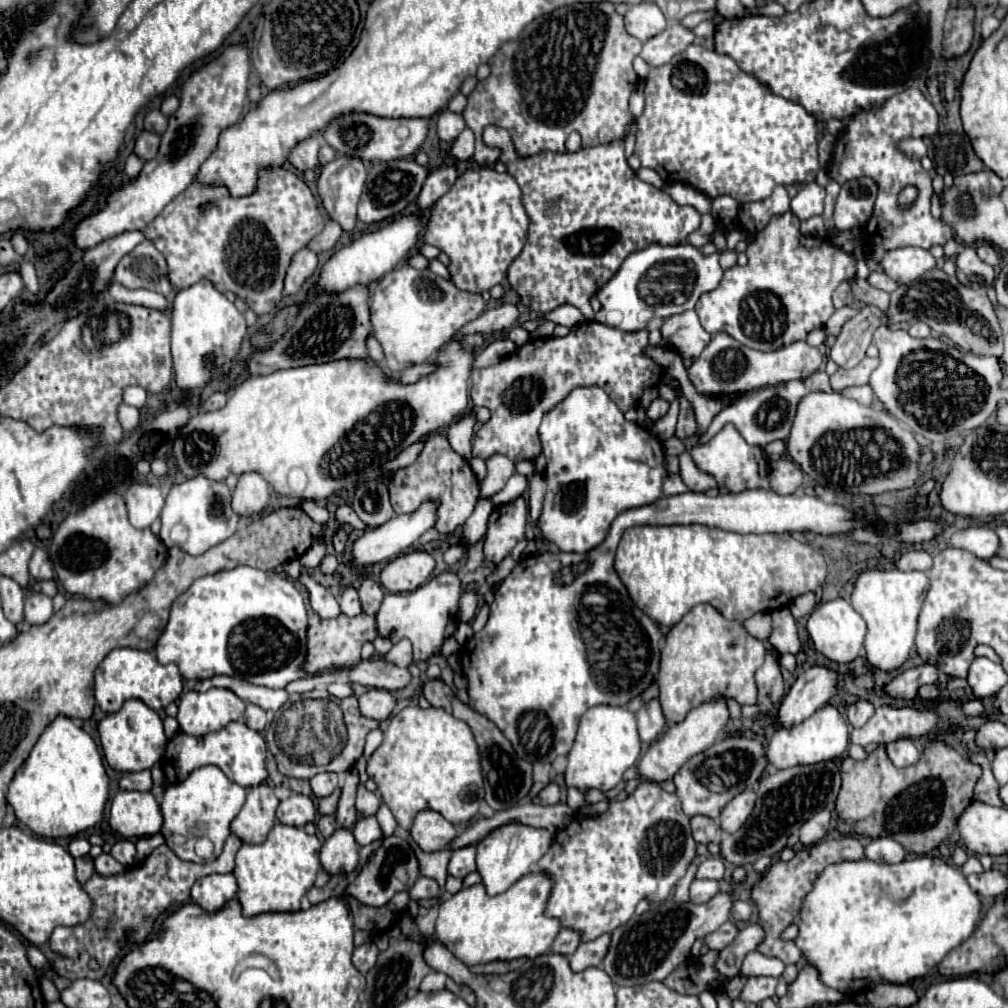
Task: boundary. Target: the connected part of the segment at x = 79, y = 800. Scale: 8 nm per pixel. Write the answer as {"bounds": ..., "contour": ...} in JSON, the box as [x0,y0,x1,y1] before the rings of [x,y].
{"bounds":[6,717,108,839],"contour":[[[68,717],[54,719],[44,729],[38,743],[32,747],[26,763],[22,763],[22,767],[16,771],[6,799],[14,807],[16,817],[34,835],[44,837],[44,839],[74,837],[74,835],[86,831],[88,827],[94,827],[102,819],[104,805],[108,801],[108,777],[106,777],[102,757],[98,753],[98,747],[94,743],[94,739]]]}

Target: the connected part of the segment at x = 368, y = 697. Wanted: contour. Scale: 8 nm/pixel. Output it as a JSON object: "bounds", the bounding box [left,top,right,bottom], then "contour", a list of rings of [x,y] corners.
{"bounds":[360,689,396,721],"contour":[[[370,689],[360,697],[360,711],[368,719],[386,721],[396,707],[396,699],[386,689]]]}

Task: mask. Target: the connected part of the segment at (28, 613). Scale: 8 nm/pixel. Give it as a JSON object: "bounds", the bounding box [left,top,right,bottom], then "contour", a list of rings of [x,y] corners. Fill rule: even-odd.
{"bounds":[24,593,52,625],"contour":[[[32,593],[26,597],[26,607],[24,607],[24,619],[30,625],[40,625],[46,623],[52,617],[52,599],[42,595],[42,593]]]}

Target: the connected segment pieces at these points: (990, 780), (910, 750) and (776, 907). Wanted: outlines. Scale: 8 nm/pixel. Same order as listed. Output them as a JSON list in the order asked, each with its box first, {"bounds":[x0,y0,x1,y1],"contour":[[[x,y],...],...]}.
[{"bounds":[972,753,1004,807],"contour":[[[980,753],[980,755],[974,755],[972,761],[982,767],[982,777],[980,777],[978,787],[976,787],[976,791],[974,791],[974,799],[976,799],[976,801],[982,801],[982,803],[996,805],[996,807],[1002,807],[1004,803],[1002,803],[1002,799],[998,797],[998,787],[1000,787],[1000,785],[998,785],[998,781],[996,781],[994,775],[992,775],[988,757],[986,757],[984,753]]]},{"bounds":[882,739,918,767],"contour":[[[896,739],[896,741],[884,743],[882,747],[896,767],[908,767],[918,759],[918,749],[912,739]]]},{"bounds":[750,837,864,965],"contour":[[[838,837],[838,839],[824,839],[812,847],[806,847],[802,851],[796,851],[794,859],[790,859],[788,863],[776,861],[772,863],[762,877],[756,881],[756,885],[750,891],[750,897],[754,901],[754,905],[758,907],[760,913],[760,923],[762,929],[766,933],[764,941],[758,945],[758,951],[768,955],[768,957],[776,957],[780,959],[784,965],[792,965],[798,963],[802,953],[798,951],[798,947],[792,941],[782,941],[780,939],[780,931],[784,927],[788,927],[800,907],[802,895],[806,895],[806,891],[810,891],[812,881],[818,877],[818,873],[830,865],[830,863],[838,863],[842,859],[864,859],[864,845],[858,837]]]}]

